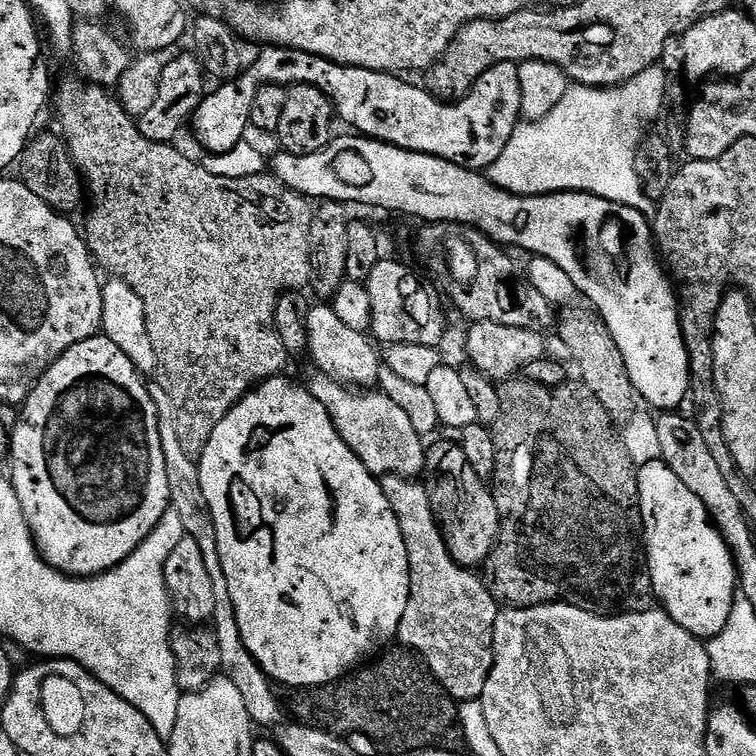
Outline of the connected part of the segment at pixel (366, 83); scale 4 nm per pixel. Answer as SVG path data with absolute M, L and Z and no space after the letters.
M264 46L259 51L260 57L253 64L251 61L236 79L221 83L213 92L211 89L198 106L195 116L192 117L191 127L193 129L196 127L196 136L200 139L201 146L205 148L203 150L205 153L229 152L235 144L245 139L244 131L249 131L252 123L252 107L256 90L262 84L285 86L305 84L322 90L322 94L326 94L326 98L331 102L335 115L339 119L341 116L352 127L349 129L355 130L359 135L367 136L369 140L381 140L383 144L392 144L396 148L405 148L408 152L437 156L473 170L487 170L492 167L492 163L500 157L502 150L506 150L517 124L522 120L520 115L522 86L518 82L518 67L510 62L502 62L486 70L486 74L478 78L478 82L464 99L445 102L433 98L423 87L415 88L414 85L407 84L404 81L407 79L391 72L351 68L293 48Z

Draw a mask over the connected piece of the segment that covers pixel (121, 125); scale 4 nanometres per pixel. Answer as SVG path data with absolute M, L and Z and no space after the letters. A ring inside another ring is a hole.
M83 79L64 80L60 89L55 89L54 104L56 100L56 112L60 115L60 128L63 139L68 146L68 152L72 161L86 185L87 195L92 200L92 213L88 216L88 232L86 228L86 243L93 261L105 273L111 274L117 280L125 280L127 284L142 298L142 306L146 310L146 330L150 330L150 342L154 342L156 362L159 371L164 371L164 384L168 387L168 400L176 411L174 425L178 432L178 439L182 444L182 450L188 456L199 458L204 452L204 443L210 438L214 426L226 418L226 414L235 404L239 404L249 392L273 376L281 375L284 367L290 363L288 352L282 346L282 338L276 329L274 312L278 298L285 292L300 290L312 279L312 247L310 246L310 226L312 225L313 205L305 197L297 192L291 192L281 180L272 174L261 174L250 178L222 178L210 174L210 170L204 168L203 163L191 160L183 156L172 144L159 144L150 142L140 132L140 125L133 117L125 112L119 99L109 89L100 87L99 84L85 83ZM210 360L210 372L214 378L206 378L206 382L198 382L198 378L192 374L192 364Z

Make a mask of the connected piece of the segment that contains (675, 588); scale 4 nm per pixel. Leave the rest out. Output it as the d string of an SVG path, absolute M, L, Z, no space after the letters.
M663 460L639 465L636 477L640 495L640 522L644 530L644 546L648 553L648 569L659 607L668 613L670 619L678 622L682 630L707 642L713 636L722 634L738 595L734 558L722 534L709 518L706 506L698 502L698 498L694 498L694 493L682 483L682 478L678 478L678 474L674 474L674 470L670 470L670 466L666 466Z

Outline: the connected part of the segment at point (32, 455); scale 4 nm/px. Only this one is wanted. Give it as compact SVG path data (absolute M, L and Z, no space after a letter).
M97 334L91 336L89 340L70 346L66 354L59 356L46 370L46 374L42 374L39 382L32 387L32 393L19 409L20 421L14 430L10 453L10 461L12 460L10 479L18 494L18 502L22 506L22 514L26 518L28 529L32 531L32 538L36 541L36 549L51 568L57 568L67 576L91 578L101 576L104 572L111 572L130 554L134 554L136 547L160 525L160 519L171 505L170 478L167 476L166 455L163 453L160 437L162 420L156 413L156 404L152 401L144 380L145 377L130 362L130 358L126 358L126 354L122 354L122 350L118 350L118 346L110 342L108 336Z

